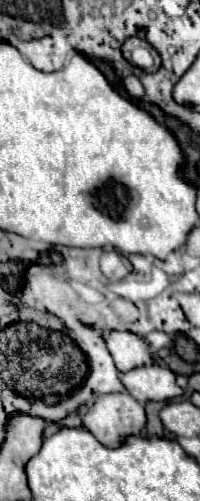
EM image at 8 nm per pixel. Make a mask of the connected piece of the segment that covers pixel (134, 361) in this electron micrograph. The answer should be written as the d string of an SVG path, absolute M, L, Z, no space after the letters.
M110 333L108 337L108 349L114 357L114 363L120 371L130 371L134 367L142 367L152 363L152 355L148 351L148 345L134 333Z

